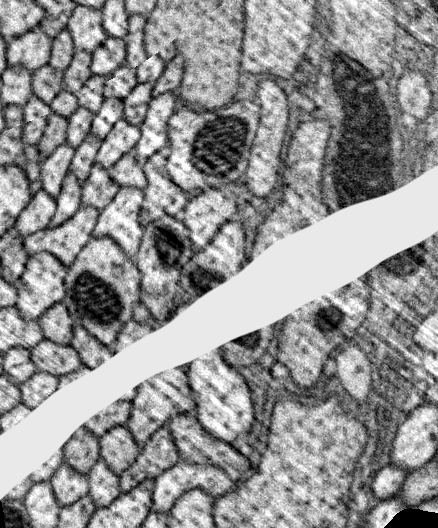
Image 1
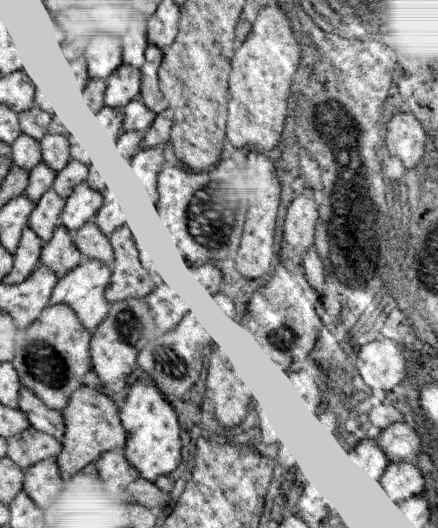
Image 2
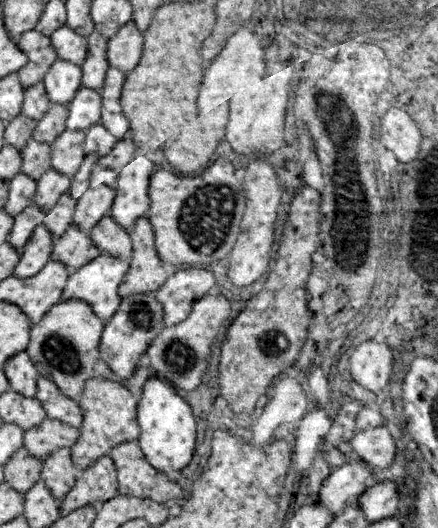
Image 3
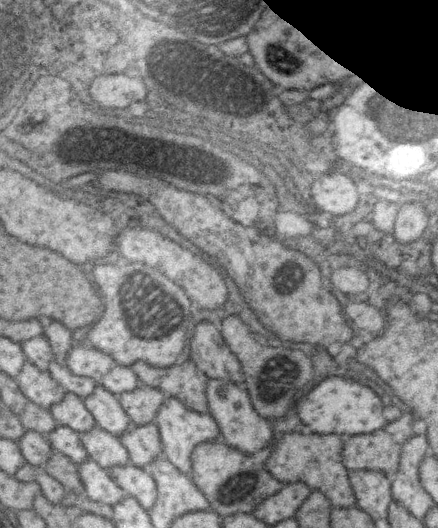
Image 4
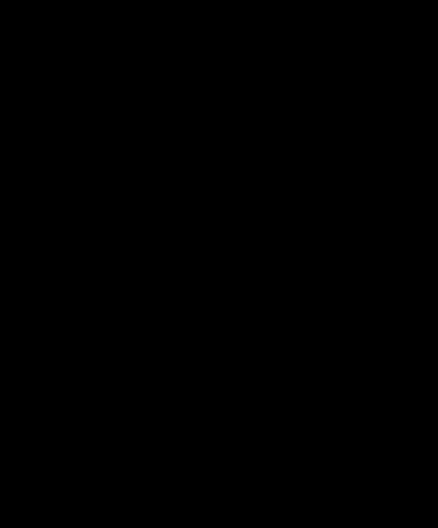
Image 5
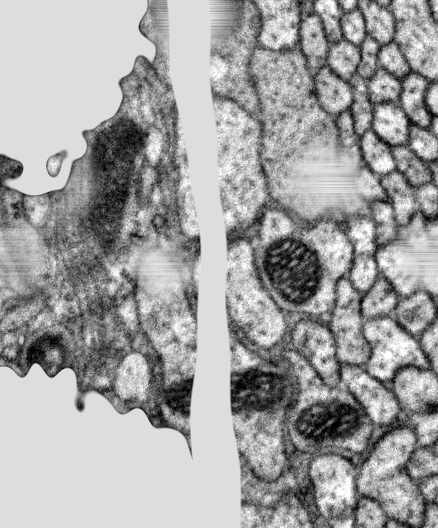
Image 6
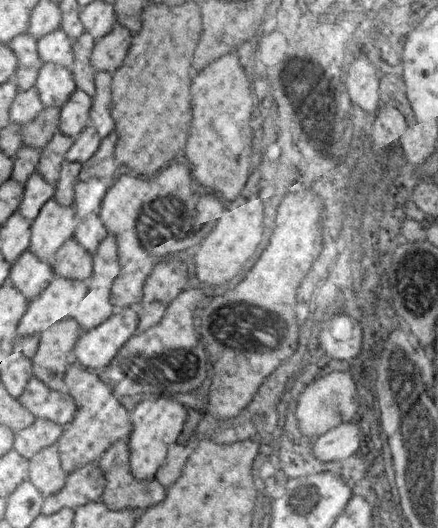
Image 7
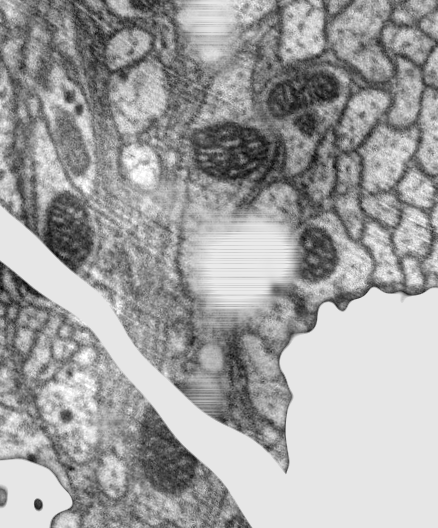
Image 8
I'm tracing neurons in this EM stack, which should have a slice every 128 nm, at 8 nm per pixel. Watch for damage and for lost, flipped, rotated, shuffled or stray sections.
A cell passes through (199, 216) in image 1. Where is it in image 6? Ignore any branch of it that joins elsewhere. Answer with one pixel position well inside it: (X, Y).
(316, 343)

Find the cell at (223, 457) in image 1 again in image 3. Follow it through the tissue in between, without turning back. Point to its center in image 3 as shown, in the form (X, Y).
(134, 477)

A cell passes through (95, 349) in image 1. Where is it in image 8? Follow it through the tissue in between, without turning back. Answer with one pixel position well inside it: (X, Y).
(409, 40)

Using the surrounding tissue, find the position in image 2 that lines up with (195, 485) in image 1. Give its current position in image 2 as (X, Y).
(131, 517)

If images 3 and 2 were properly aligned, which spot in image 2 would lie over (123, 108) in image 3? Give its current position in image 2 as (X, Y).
(152, 90)

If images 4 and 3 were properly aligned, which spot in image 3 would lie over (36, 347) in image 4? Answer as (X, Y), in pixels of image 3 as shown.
(93, 142)

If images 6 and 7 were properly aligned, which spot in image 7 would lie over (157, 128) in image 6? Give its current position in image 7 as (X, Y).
(270, 74)

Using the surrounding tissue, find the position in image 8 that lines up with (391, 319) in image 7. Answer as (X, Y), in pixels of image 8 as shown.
(87, 189)

